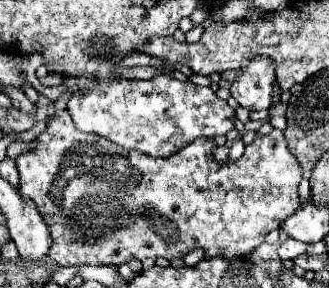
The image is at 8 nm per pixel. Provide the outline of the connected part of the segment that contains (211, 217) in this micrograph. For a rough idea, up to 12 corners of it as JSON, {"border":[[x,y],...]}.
{"border":[[48,116],[16,158],[60,266],[244,256],[300,206],[282,130],[236,162]]}

